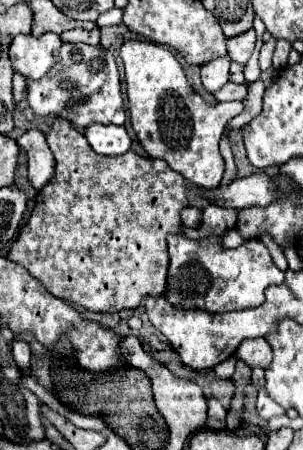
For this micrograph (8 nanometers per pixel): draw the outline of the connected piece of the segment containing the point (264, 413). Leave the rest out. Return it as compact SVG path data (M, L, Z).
M262 387L262 389L258 391L258 403L256 403L256 407L258 407L260 417L264 417L264 419L270 419L270 417L274 417L274 415L284 415L285 413L284 408L278 405L276 401L272 401L272 397L268 397L266 387Z

